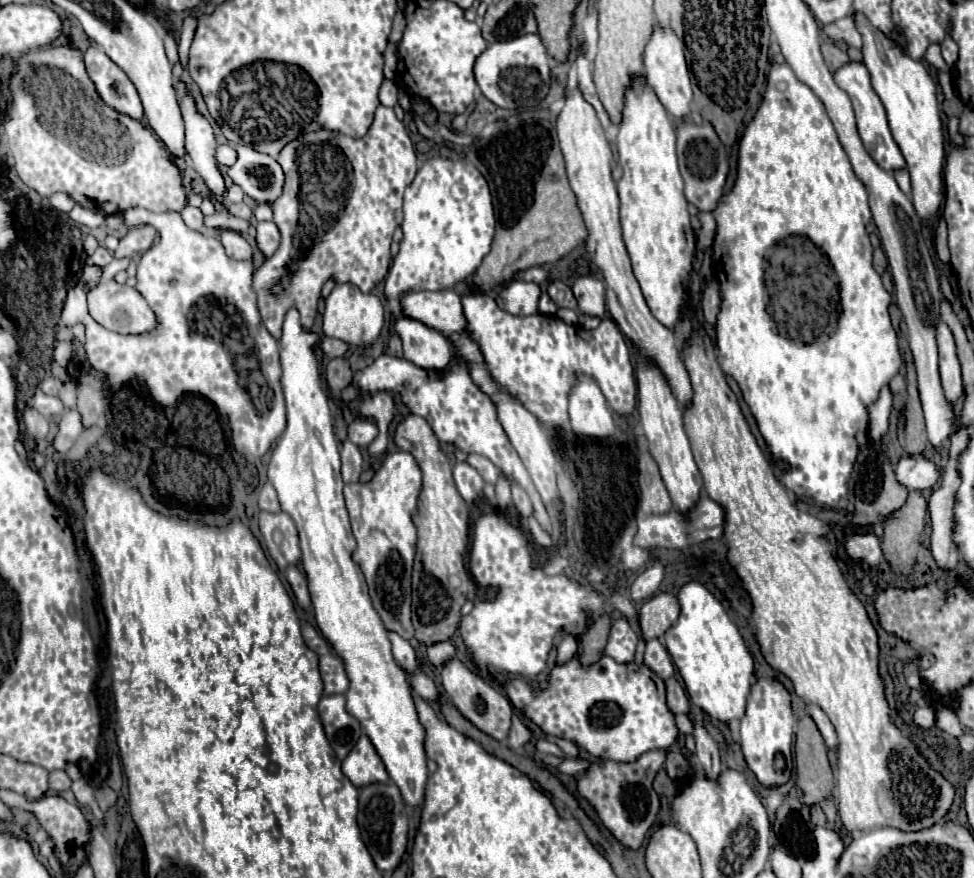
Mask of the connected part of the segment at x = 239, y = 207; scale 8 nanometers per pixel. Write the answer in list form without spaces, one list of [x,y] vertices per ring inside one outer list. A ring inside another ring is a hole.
[[[229,204],[227,206],[227,212],[231,214],[231,216],[237,216],[237,218],[243,218],[243,220],[249,220],[251,218],[251,214],[253,214],[253,210],[247,206],[247,204]]]

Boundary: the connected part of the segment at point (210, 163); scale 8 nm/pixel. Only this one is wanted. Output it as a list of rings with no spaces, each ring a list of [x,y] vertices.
[[[177,82],[177,96],[185,120],[185,140],[187,140],[187,156],[191,158],[197,174],[207,182],[209,190],[215,194],[217,200],[221,200],[225,192],[223,176],[217,170],[217,160],[215,160],[215,134],[211,124],[197,114],[195,102],[189,96],[189,88],[183,82]]]

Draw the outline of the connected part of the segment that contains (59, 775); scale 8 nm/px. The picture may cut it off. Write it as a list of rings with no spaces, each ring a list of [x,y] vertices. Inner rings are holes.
[[[51,770],[49,772],[49,788],[51,792],[63,792],[71,788],[71,778],[65,774],[65,770]]]

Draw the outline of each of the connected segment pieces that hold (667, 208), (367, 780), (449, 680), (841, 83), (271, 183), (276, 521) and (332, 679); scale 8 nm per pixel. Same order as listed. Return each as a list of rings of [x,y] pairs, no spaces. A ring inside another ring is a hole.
[[[633,76],[625,92],[623,118],[617,126],[617,152],[623,176],[617,182],[621,200],[623,240],[651,314],[669,328],[681,318],[687,302],[689,272],[695,254],[695,234],[689,224],[683,178],[677,166],[675,124],[645,76]]]
[[[363,734],[359,738],[359,744],[347,754],[347,760],[343,760],[343,774],[355,784],[355,786],[367,786],[373,782],[389,782],[387,768],[379,754],[375,752],[375,746],[371,740]]]
[[[453,658],[451,662],[447,662],[441,670],[441,686],[445,690],[445,694],[449,696],[449,702],[471,722],[475,724],[475,728],[479,728],[481,732],[489,734],[491,738],[503,742],[509,736],[509,726],[511,726],[511,704],[507,700],[507,696],[497,690],[493,684],[485,682],[481,676],[477,676],[473,670],[469,670],[467,666],[463,666],[457,658]]]
[[[847,62],[843,64],[835,74],[833,74],[835,82],[839,88],[843,88],[849,98],[851,98],[851,104],[853,104],[853,110],[855,110],[855,118],[857,118],[857,128],[859,128],[859,136],[869,152],[869,156],[883,168],[883,170],[895,170],[895,168],[905,168],[905,160],[903,160],[903,154],[899,150],[899,146],[895,144],[893,136],[891,136],[891,130],[889,130],[889,124],[887,124],[887,114],[885,114],[885,108],[879,100],[879,96],[875,94],[873,86],[871,86],[871,78],[869,78],[869,72],[865,68],[865,64],[861,62]]]
[[[233,146],[237,152],[237,160],[231,168],[225,170],[237,186],[243,188],[245,196],[255,202],[275,202],[281,196],[285,174],[279,168],[279,162],[267,154],[255,152],[249,146]]]
[[[285,512],[259,514],[259,530],[269,550],[269,556],[275,560],[279,570],[285,570],[289,564],[297,564],[301,558],[297,528]]]
[[[305,624],[303,626],[303,640],[319,656],[323,692],[325,694],[343,694],[343,692],[347,692],[349,680],[347,680],[347,674],[345,674],[345,666],[343,666],[341,658],[335,654],[335,650],[325,642],[325,638],[319,636],[317,630],[311,624]]]

